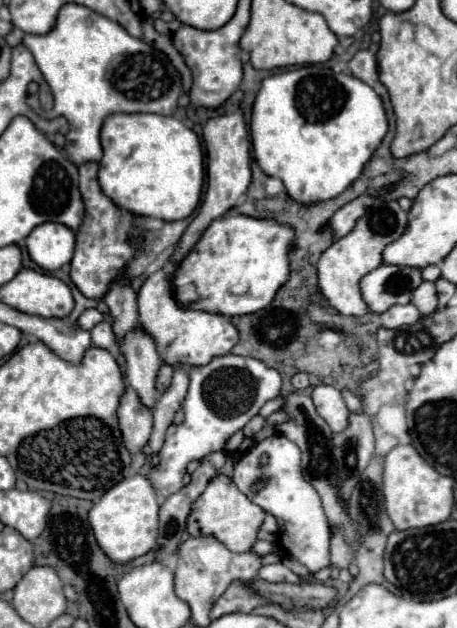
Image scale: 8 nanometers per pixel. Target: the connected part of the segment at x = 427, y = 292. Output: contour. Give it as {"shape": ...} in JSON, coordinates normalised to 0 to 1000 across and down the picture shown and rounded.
{"shape":[[[923,447],[923,454],[902,467],[902,482],[915,489],[923,502],[945,502],[958,492],[954,454],[941,447]]]}

